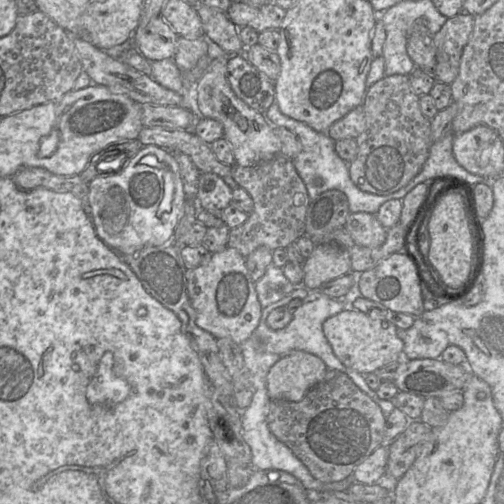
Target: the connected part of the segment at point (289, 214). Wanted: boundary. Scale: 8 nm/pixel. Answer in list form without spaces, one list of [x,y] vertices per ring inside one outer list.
[[[279,154],[249,167],[234,164],[231,166],[231,176],[238,187],[248,192],[254,206],[242,225],[230,229],[228,247],[236,249],[246,258],[260,246],[265,246],[271,251],[285,249],[305,235],[306,214],[311,200],[292,159]]]

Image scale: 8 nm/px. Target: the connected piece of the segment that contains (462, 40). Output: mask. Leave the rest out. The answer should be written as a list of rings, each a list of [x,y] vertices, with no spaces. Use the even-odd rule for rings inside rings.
[[[464,11],[447,18],[441,29],[432,36],[436,49],[436,65],[431,74],[450,85],[456,78],[460,59],[473,30],[474,17]]]

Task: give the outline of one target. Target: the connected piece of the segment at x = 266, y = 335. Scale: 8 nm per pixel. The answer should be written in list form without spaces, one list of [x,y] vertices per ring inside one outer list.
[[[311,291],[314,297],[306,302],[301,307],[297,308],[293,312],[293,318],[291,322],[280,330],[272,330],[266,324],[267,316],[273,309],[277,307],[284,307],[290,302],[288,295],[278,302],[272,303],[269,306],[262,308],[261,318],[258,327],[255,329],[254,336],[261,342],[265,350],[269,353],[284,356],[294,350],[302,350],[318,356],[328,367],[328,369],[337,370],[345,373],[365,394],[367,394],[382,410],[382,413],[387,418],[394,410],[395,406],[392,400],[383,400],[378,397],[376,391],[372,390],[366,383],[364,375],[347,368],[340,360],[335,356],[331,345],[323,332],[323,323],[326,319],[340,313],[346,307],[349,307],[348,299],[334,299],[330,298],[319,291]]]

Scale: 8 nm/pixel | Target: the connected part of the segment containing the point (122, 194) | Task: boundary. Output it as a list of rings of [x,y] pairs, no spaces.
[[[145,145],[132,158],[125,160],[117,173],[96,177],[88,183],[86,208],[96,235],[119,253],[171,242],[185,203],[176,159],[160,147]]]

